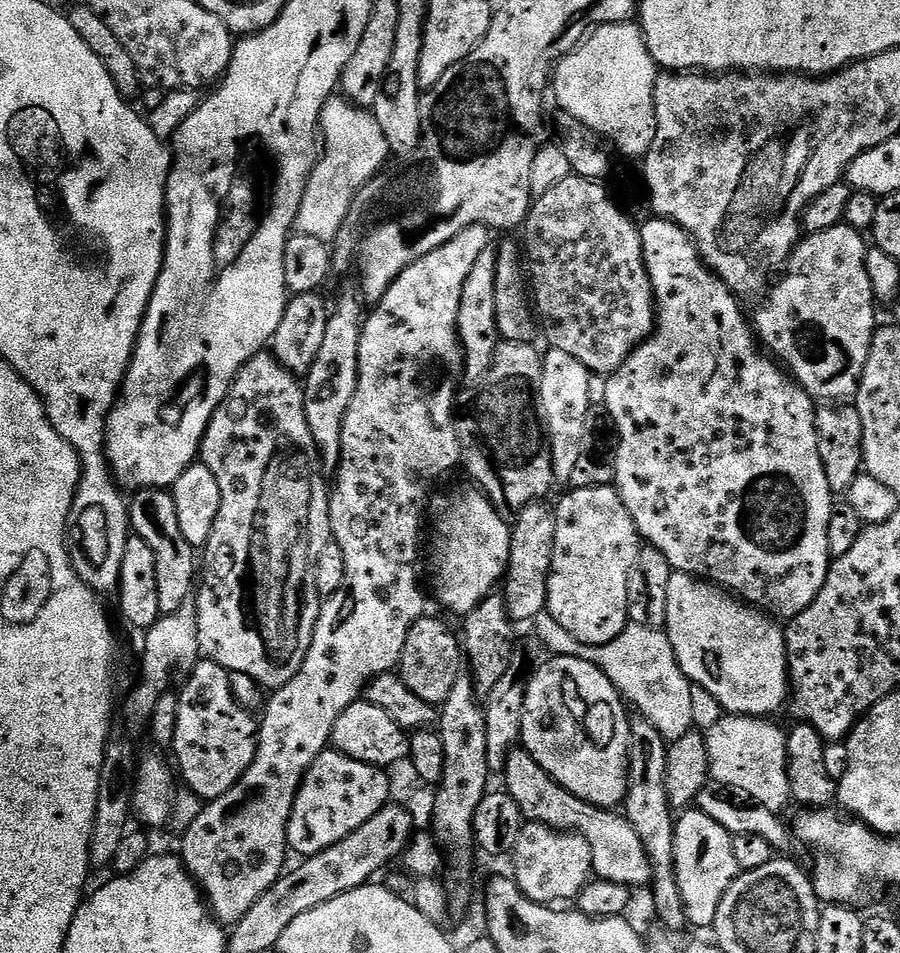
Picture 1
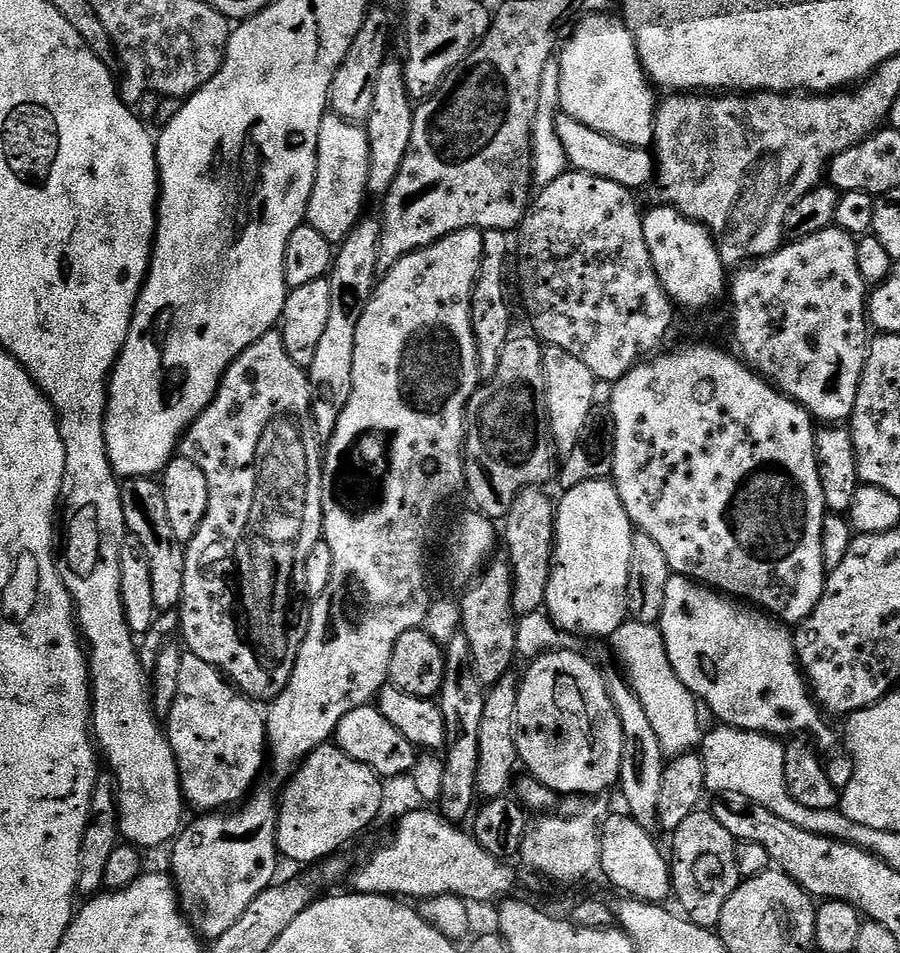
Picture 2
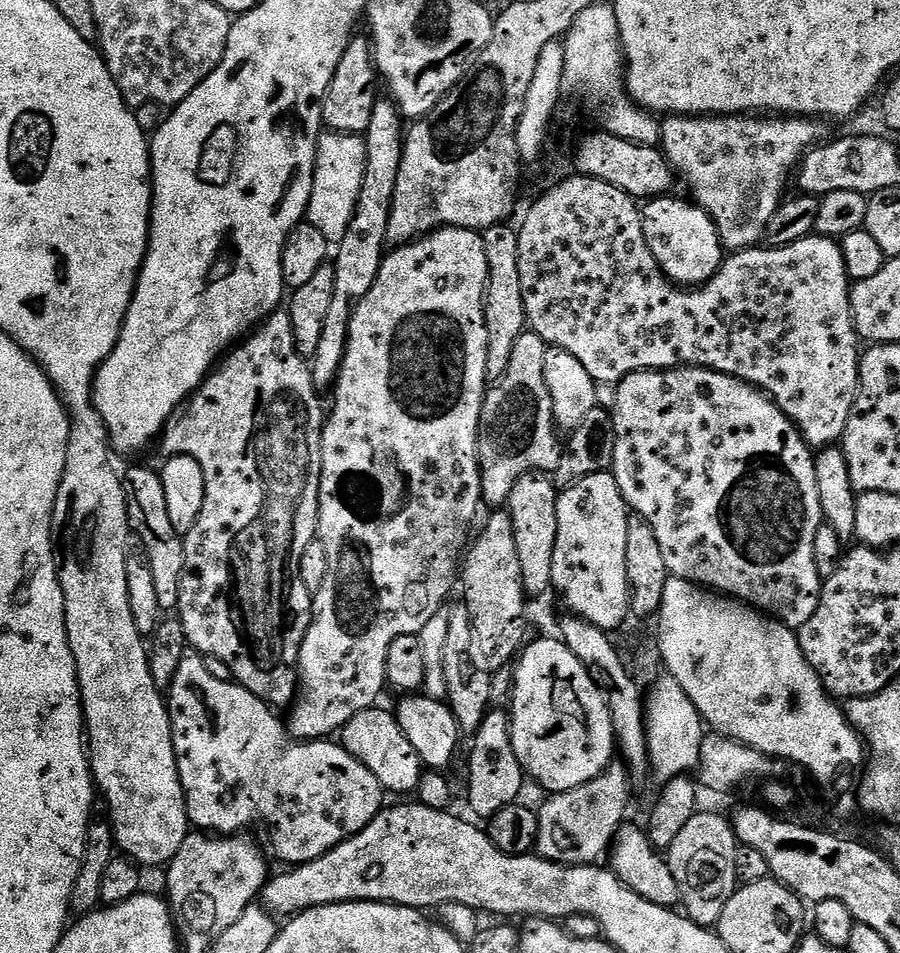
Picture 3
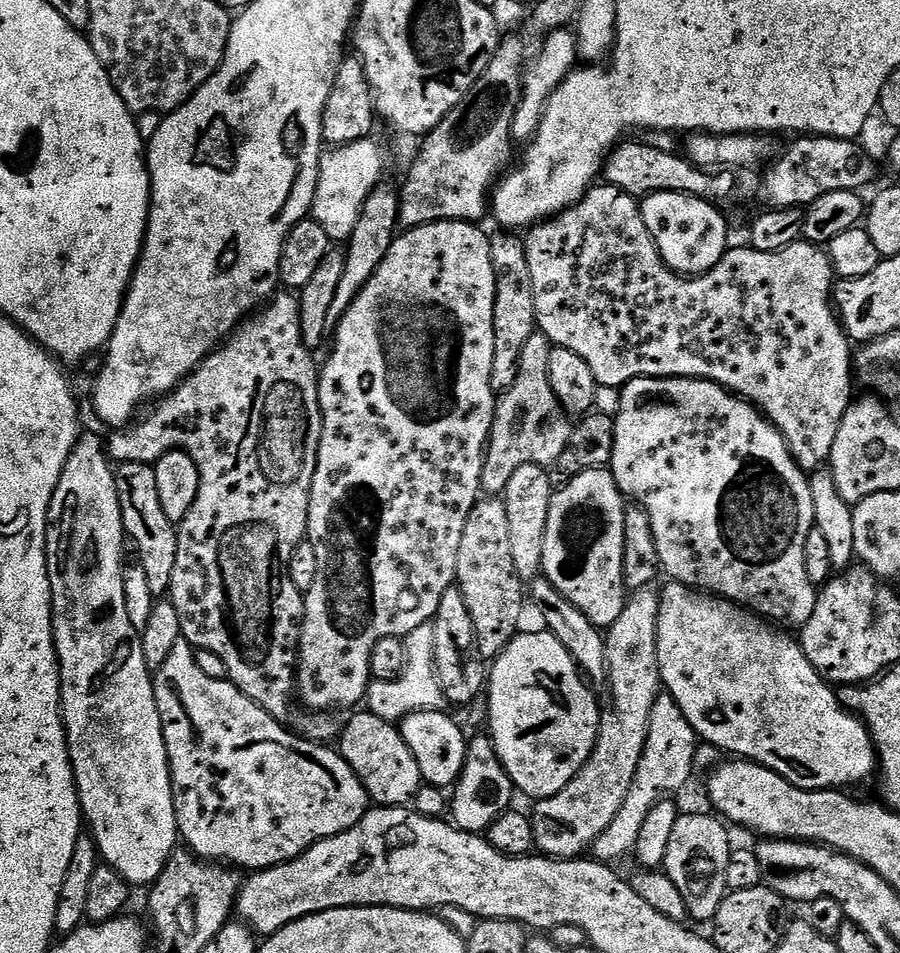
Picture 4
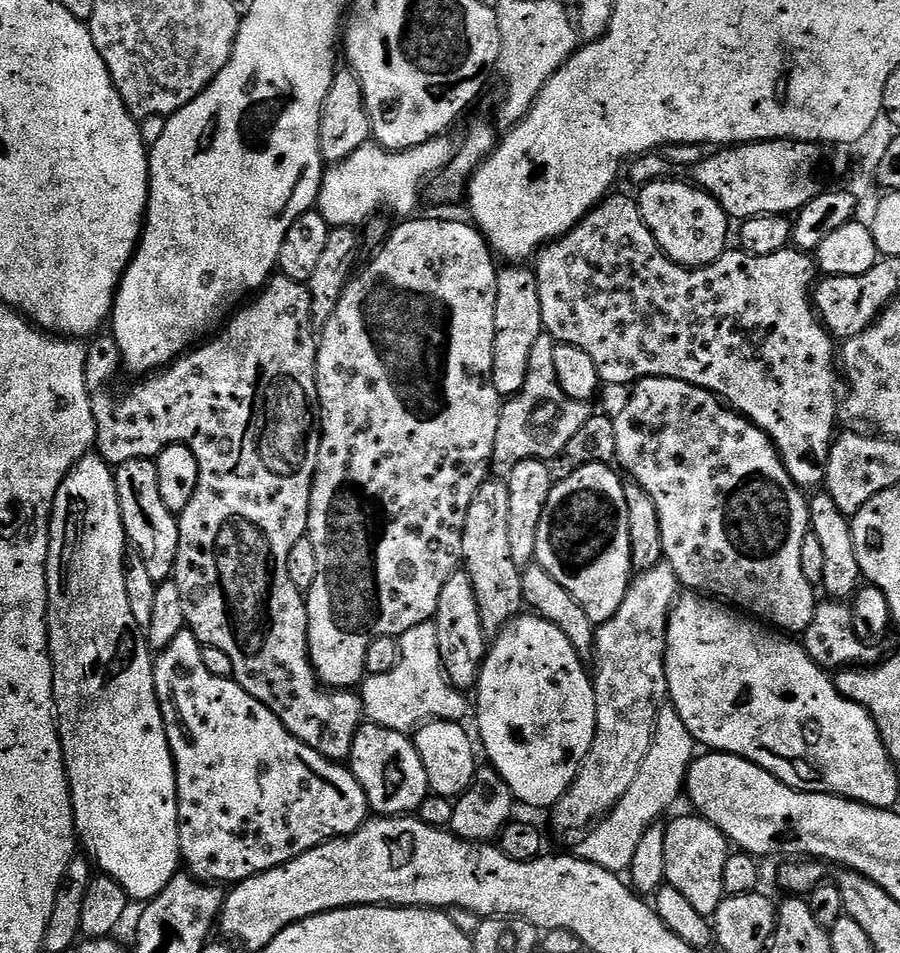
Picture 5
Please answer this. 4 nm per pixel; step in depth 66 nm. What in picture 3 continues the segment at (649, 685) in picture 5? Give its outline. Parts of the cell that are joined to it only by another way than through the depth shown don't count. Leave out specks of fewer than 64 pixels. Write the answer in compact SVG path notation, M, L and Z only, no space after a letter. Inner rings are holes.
M601 774L574 790L549 795L548 801L536 812L535 855L556 864L595 865L599 861L596 859L611 849L626 820L624 815L628 812L632 788L628 785L629 777L624 776Z

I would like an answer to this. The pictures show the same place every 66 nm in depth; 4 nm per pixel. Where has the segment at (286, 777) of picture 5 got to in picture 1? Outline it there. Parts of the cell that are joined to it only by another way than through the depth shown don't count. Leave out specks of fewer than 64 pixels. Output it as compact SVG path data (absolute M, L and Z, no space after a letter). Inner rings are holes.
M197 659L187 673L188 681L178 695L178 726L170 745L176 751L175 767L184 775L187 791L201 801L217 800L242 774L256 757L258 720L249 709L237 702L229 687L230 673L212 660ZM325 750L310 766L305 774L304 781L300 783L300 789L294 802L294 810L290 814L288 823L288 846L293 853L300 858L307 858L326 850L335 843L342 841L348 835L365 826L374 814L378 814L389 803L388 774L385 769L378 768L374 764L358 762L349 756L343 756L335 750Z

